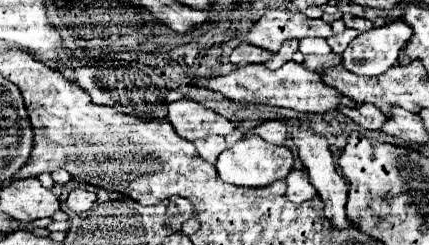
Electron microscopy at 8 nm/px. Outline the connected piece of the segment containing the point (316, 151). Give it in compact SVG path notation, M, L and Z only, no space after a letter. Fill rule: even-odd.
M293 131L291 135L293 135L293 141L299 149L299 159L303 161L303 165L309 173L311 185L317 189L319 197L325 203L325 215L327 215L327 219L331 219L331 225L335 229L357 229L357 225L353 225L345 215L345 197L347 197L347 191L349 191L349 183L345 181L343 175L337 173L337 169L333 165L333 159L331 159L329 143L313 131Z

